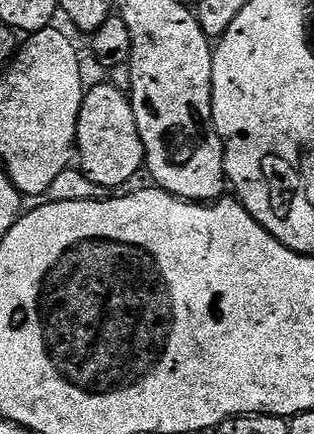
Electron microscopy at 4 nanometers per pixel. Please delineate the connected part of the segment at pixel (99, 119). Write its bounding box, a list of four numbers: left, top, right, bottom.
[76,84,146,188]

